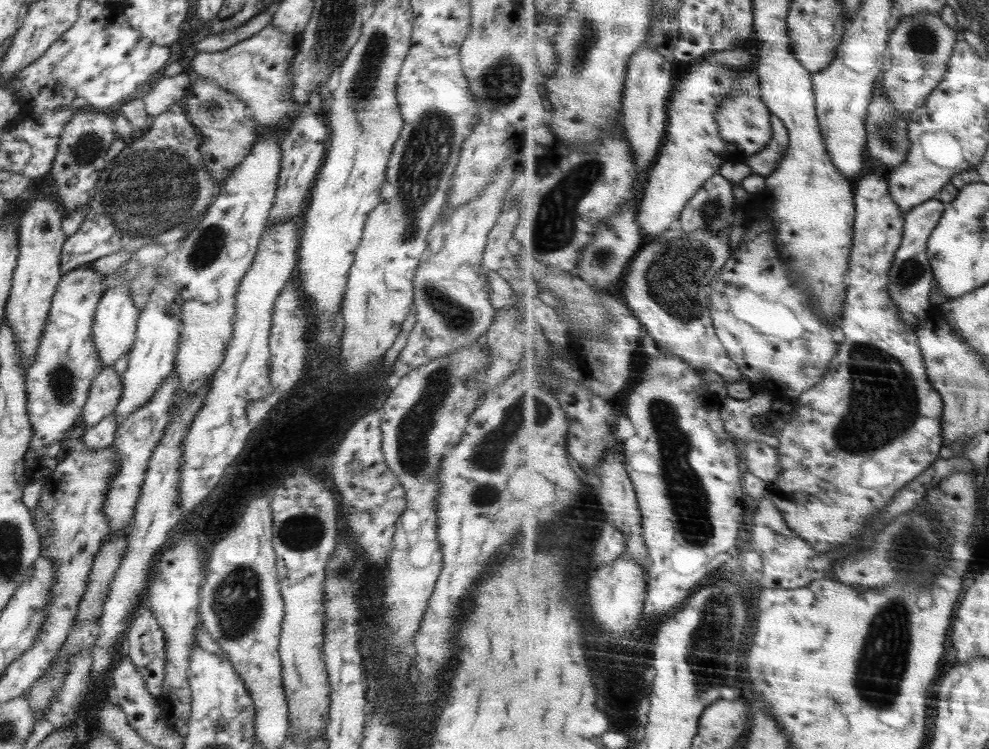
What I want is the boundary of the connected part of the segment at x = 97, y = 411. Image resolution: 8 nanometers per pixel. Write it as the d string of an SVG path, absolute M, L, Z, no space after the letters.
M113 364L102 367L90 385L87 403L82 407L81 424L90 428L113 414L122 396L122 389L121 374L114 370Z

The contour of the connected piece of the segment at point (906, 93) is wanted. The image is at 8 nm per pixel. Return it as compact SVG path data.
M921 12L909 16L895 27L890 43L890 63L882 76L885 88L899 117L908 117L922 108L930 95L944 82L950 61L957 51L958 36L942 18L941 14Z

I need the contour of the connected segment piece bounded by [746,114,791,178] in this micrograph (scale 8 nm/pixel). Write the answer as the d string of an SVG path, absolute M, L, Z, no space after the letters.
M773 114L774 140L759 154L746 159L753 174L762 174L767 178L780 169L786 159L791 144L791 132L786 123L777 114Z

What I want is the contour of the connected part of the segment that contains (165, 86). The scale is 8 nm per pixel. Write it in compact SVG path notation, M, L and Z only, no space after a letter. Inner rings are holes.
M186 72L160 78L152 91L142 97L147 114L153 118L166 112L171 104L182 103L190 92L191 83Z

